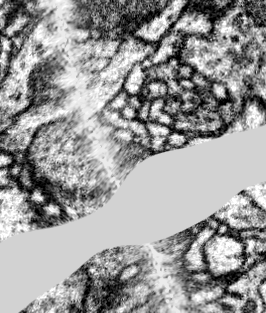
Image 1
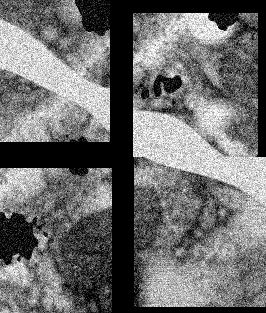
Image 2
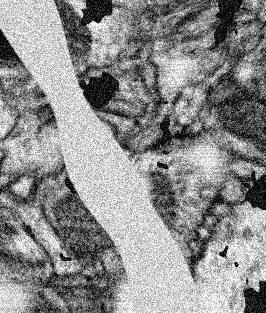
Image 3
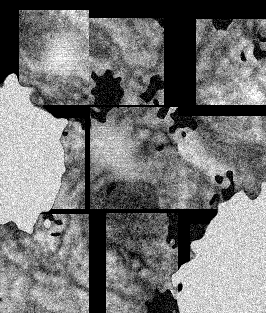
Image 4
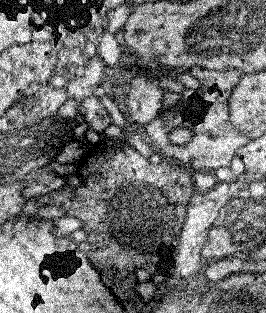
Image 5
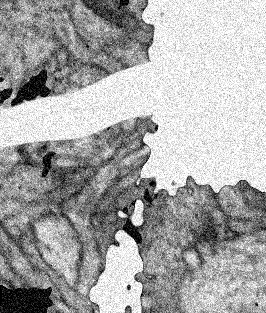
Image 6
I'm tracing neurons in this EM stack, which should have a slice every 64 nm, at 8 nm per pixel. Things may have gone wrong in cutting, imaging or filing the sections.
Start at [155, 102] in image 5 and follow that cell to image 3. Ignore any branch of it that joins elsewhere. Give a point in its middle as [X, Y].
[129, 88]

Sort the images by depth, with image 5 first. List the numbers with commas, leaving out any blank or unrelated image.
5, 3, 2, 4, 6, 1

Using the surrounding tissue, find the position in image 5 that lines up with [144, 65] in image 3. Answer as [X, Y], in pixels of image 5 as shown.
[126, 61]

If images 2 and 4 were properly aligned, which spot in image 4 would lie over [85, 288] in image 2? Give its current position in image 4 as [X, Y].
[128, 246]

